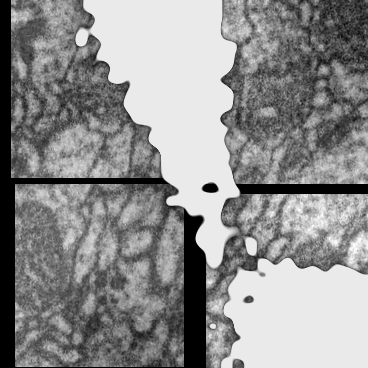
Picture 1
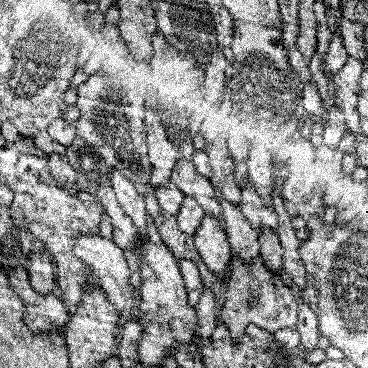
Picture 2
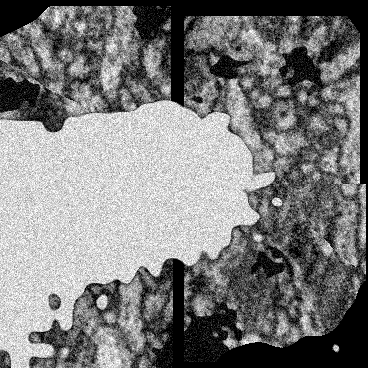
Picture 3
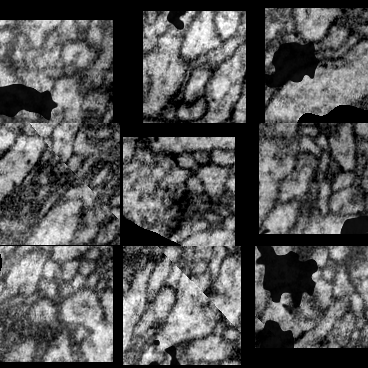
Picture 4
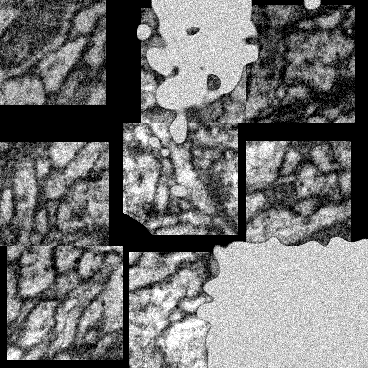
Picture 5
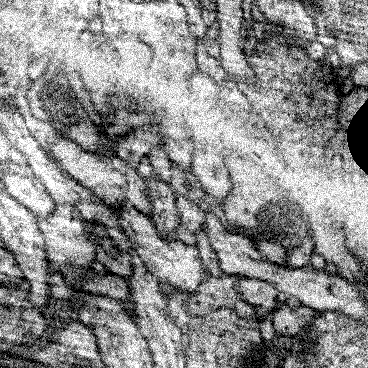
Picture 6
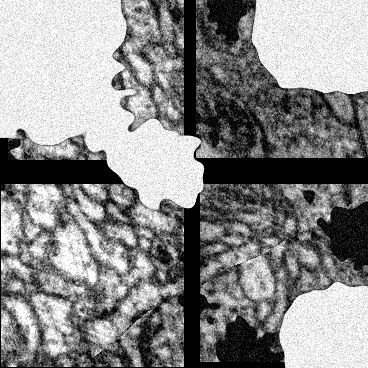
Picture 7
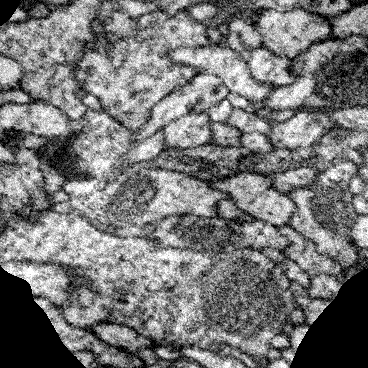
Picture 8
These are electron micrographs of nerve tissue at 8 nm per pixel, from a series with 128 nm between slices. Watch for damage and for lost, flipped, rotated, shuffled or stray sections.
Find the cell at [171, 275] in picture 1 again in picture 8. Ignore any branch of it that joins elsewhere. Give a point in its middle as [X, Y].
[253, 195]

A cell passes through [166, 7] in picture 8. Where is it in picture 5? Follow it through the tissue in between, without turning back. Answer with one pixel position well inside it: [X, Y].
[200, 346]

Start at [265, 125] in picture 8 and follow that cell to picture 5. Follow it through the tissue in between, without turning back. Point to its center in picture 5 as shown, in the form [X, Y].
[66, 315]

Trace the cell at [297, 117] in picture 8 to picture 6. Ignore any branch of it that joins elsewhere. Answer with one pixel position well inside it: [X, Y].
[138, 144]

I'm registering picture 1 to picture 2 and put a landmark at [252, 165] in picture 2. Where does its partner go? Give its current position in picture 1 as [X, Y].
[134, 133]

